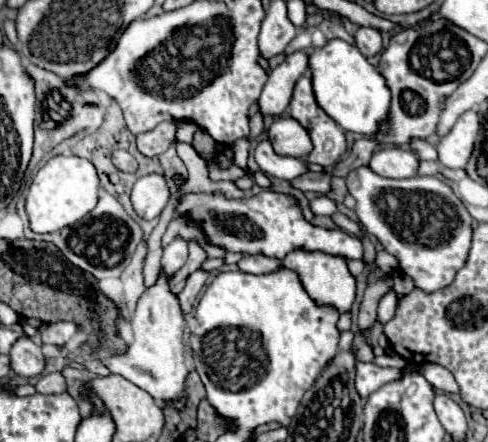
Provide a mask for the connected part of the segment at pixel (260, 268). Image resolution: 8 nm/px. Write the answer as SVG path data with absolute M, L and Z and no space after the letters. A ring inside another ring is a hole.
M244 256L240 262L238 262L238 268L242 272L250 272L250 274L268 274L268 272L274 272L280 268L280 262L274 260L274 258L268 258L268 256Z

